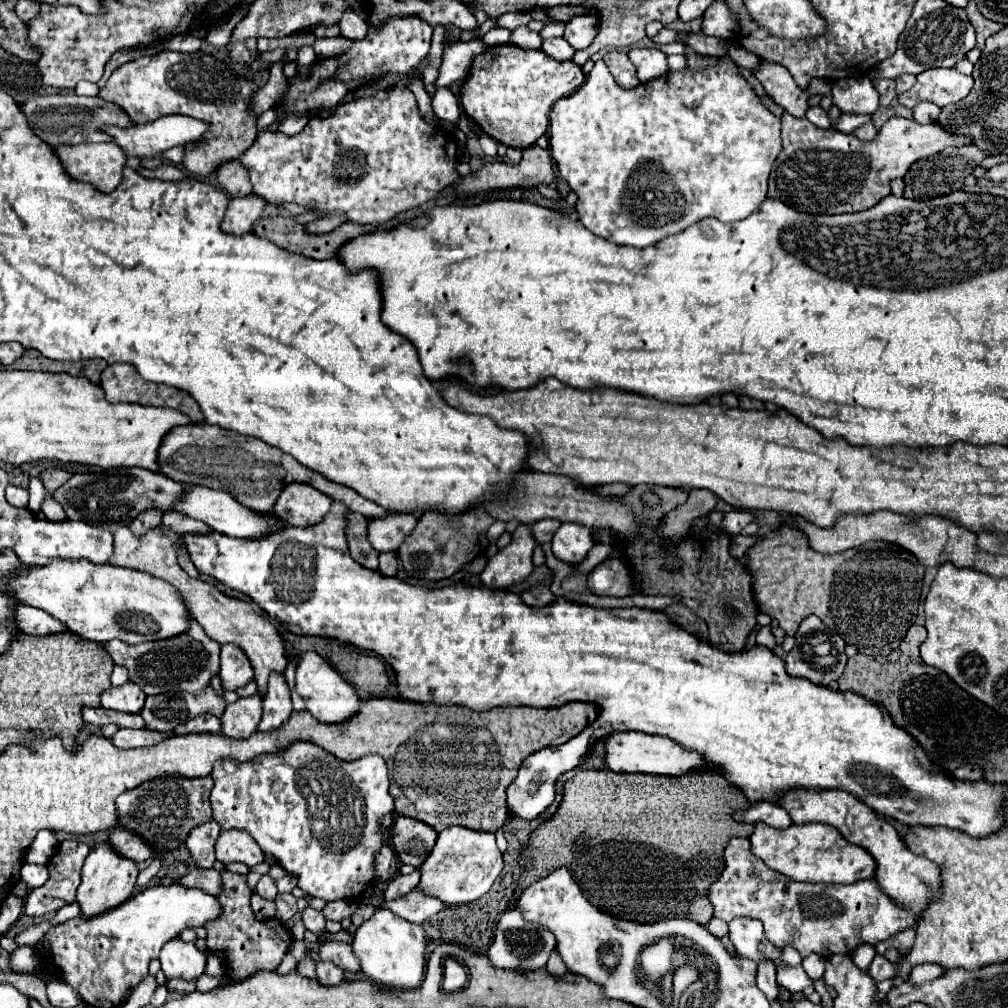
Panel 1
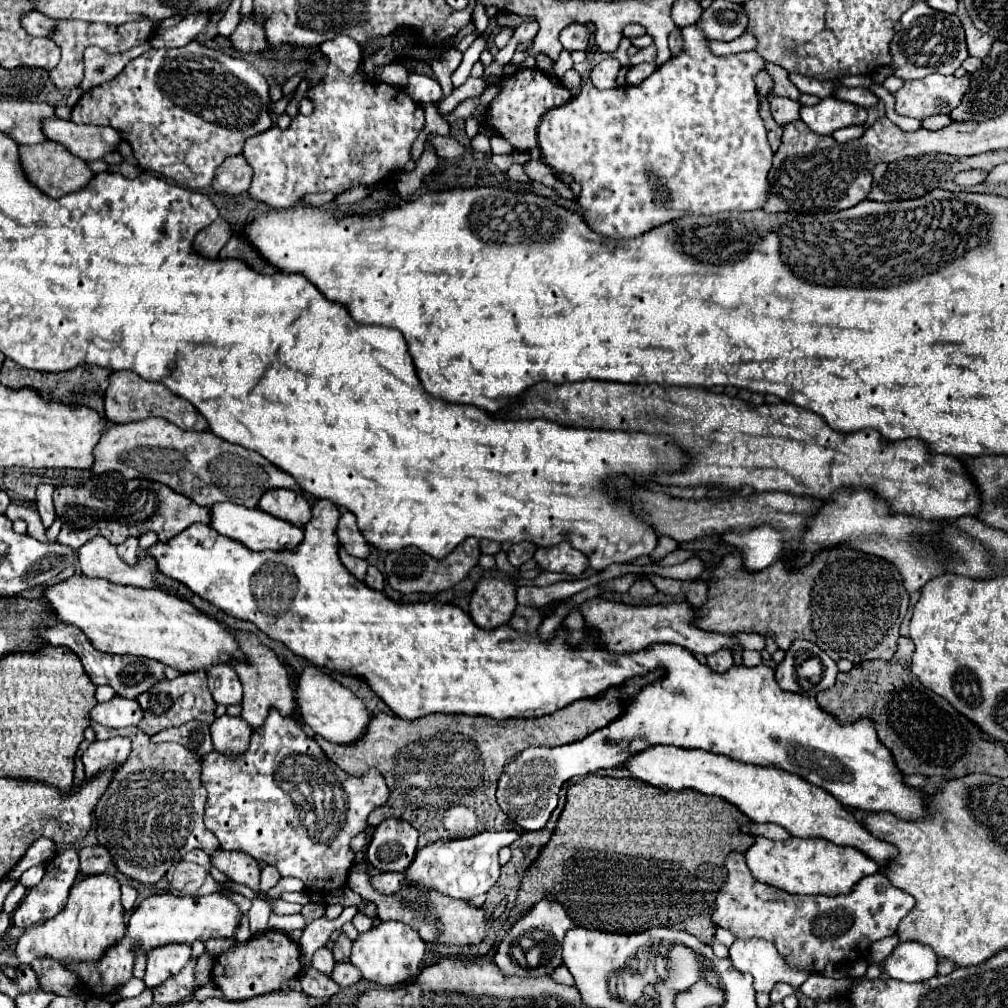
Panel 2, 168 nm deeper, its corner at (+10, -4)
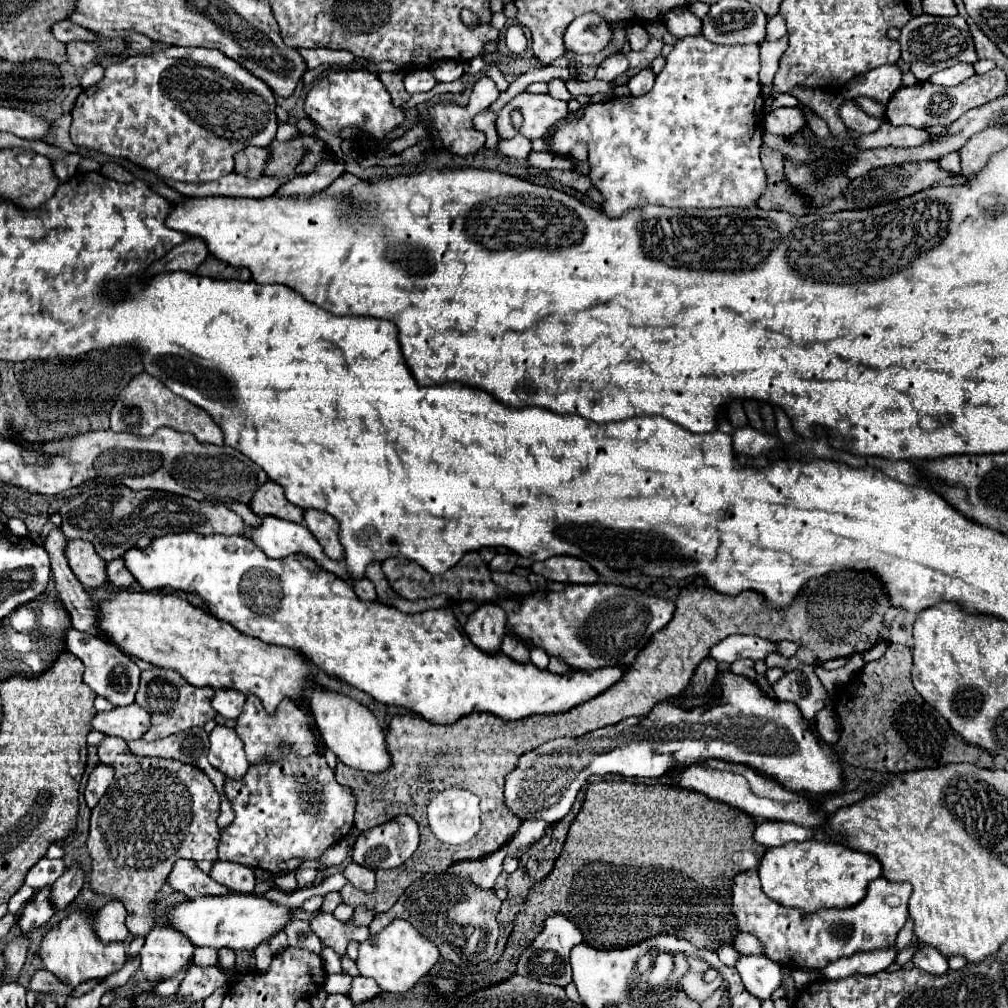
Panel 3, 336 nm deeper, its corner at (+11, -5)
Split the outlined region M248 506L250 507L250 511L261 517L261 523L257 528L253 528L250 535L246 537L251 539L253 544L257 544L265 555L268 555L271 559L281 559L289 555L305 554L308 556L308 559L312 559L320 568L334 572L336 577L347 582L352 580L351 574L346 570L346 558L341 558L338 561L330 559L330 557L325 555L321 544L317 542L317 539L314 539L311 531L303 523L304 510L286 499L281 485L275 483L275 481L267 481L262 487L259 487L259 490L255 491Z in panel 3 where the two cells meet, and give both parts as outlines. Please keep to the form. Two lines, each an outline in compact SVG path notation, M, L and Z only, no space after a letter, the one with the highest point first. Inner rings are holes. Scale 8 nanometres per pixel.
M269 480L259 487L248 506L250 511L261 518L273 516L293 523L304 522L304 510L290 503L281 485L275 481Z
M266 516L261 518L261 523L257 528L253 528L250 535L246 536L253 541L253 544L257 544L265 555L268 555L271 559L281 559L289 555L294 554L305 554L308 559L312 559L320 568L324 568L329 572L334 572L336 577L339 577L347 582L352 580L351 574L346 570L346 558L341 558L338 560L330 559L325 555L324 550L322 550L321 544L314 539L311 531L306 528L304 523L293 523L273 516Z

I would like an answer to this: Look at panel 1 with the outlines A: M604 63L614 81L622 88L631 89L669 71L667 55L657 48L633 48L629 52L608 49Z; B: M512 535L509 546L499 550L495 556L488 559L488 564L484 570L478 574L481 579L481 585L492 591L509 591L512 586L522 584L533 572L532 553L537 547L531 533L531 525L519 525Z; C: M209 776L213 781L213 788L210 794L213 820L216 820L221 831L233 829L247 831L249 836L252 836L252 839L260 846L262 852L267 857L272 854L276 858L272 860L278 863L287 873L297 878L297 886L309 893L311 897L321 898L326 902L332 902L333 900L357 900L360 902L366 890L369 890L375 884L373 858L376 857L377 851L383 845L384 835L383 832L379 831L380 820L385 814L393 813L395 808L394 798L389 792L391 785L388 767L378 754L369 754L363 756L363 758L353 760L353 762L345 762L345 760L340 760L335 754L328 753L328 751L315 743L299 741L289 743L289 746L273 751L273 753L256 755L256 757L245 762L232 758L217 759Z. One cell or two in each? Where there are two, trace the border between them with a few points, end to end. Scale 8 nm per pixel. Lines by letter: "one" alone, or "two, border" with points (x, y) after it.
A: two, border (627, 53), (627, 57), (633, 64), (640, 83)
B: one
C: one

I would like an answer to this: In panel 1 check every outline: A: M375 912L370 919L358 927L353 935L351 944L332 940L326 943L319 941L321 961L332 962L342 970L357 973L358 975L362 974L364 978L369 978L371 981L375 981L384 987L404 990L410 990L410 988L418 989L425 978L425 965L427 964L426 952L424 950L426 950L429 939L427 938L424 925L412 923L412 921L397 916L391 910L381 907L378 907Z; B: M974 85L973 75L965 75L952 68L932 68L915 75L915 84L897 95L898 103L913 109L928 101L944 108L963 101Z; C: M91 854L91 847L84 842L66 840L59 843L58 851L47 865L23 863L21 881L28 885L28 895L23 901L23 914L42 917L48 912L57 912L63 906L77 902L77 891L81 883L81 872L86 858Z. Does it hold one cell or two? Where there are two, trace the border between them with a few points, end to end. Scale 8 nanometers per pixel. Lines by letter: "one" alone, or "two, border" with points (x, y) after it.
A: two, border (351, 944), (351, 949), (360, 963), (361, 973)
B: one
C: two, border (47, 865), (47, 879), (41, 885), (29, 890)

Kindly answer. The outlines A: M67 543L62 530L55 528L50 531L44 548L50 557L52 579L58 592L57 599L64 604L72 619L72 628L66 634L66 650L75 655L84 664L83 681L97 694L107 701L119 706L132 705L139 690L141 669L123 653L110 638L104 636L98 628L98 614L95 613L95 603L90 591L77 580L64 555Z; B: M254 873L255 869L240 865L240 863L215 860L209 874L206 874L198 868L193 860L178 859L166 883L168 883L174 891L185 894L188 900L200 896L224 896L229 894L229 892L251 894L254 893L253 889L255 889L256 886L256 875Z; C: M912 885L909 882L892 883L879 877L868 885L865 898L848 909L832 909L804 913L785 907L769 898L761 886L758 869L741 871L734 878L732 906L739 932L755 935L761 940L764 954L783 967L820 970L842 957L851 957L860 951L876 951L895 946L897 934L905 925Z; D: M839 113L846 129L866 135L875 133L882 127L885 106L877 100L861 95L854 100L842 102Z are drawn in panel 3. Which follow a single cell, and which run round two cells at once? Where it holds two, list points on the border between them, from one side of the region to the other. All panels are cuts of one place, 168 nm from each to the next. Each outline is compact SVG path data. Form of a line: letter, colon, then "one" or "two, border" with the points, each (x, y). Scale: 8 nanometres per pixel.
A: two, border (72, 628), (88, 632), (109, 642)
B: two, border (208, 876), (224, 885), (230, 891)
C: one
D: two, border (853, 100), (868, 114), (882, 117)

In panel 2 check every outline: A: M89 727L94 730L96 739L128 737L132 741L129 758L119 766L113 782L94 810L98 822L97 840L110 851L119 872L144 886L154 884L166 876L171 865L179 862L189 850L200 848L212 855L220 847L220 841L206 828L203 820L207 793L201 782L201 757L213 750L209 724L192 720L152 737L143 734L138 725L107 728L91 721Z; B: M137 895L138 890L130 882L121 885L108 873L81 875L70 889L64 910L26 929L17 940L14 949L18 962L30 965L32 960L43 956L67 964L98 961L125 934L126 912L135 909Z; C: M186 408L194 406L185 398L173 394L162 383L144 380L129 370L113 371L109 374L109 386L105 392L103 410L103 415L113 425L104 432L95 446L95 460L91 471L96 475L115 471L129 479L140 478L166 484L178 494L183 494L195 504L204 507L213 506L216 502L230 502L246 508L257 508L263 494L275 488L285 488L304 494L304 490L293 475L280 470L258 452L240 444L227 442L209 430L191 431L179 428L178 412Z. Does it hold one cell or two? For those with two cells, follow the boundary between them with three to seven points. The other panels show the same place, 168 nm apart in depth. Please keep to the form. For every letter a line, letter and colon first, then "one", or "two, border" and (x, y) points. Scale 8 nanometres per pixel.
A: two, border (151, 737), (154, 742), (175, 742), (183, 745), (200, 757)
B: two, border (121, 885), (120, 901), (121, 906), (126, 911)
C: two, border (113, 424), (158, 416), (171, 421), (177, 426)

